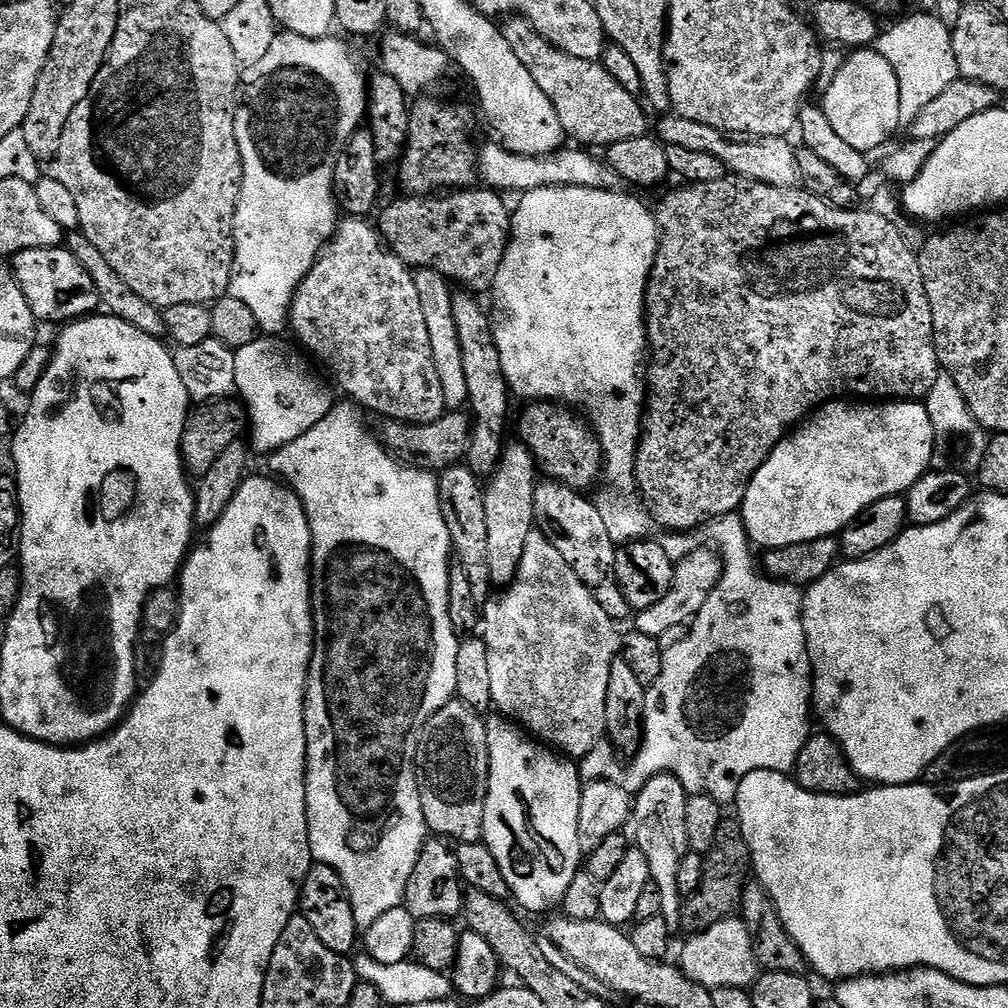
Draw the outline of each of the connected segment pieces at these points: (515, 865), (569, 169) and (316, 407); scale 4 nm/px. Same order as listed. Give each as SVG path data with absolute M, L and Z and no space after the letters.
M499 714L489 715L486 723L490 774L482 840L488 845L490 854L494 854L494 862L498 862L502 878L506 878L511 899L516 899L528 912L548 912L561 903L570 882L582 868L578 842L578 806L582 787L580 770L571 759L525 734L519 724Z
M492 142L478 152L478 176L487 187L501 193L533 192L535 188L606 188L616 190L622 181L613 168L609 168L603 159L595 160L593 153L576 146L565 147L555 155L536 159L510 153L499 142Z
M264 334L250 342L250 346L235 349L242 369L244 404L248 407L248 420L252 423L250 448L253 453L271 454L294 442L294 438L302 438L306 430L318 426L318 422L330 414L334 403L332 392L328 389L329 381L324 381L308 365L309 357L295 343L287 344L280 339L284 338Z

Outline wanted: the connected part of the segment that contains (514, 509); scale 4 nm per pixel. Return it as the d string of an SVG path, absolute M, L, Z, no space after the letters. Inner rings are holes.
M519 442L505 443L498 466L492 471L484 488L486 554L482 564L488 567L489 578L501 586L507 586L516 579L518 566L522 562L522 550L526 550L526 538L530 538L534 530L534 490L537 480L538 469L527 448Z

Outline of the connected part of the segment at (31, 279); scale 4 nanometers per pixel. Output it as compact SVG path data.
M67 247L17 252L11 257L10 267L18 286L22 286L22 294L26 294L26 302L37 321L49 320L52 324L63 326L74 320L83 320L101 307L98 290L94 290L94 280L90 274L86 274L82 262L78 262L78 258L74 258Z

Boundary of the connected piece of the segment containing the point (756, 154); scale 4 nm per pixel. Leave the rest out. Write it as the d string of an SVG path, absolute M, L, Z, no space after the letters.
M664 114L659 117L660 121L655 121L654 124L654 136L655 139L659 140L661 144L665 146L682 146L685 150L694 150L697 154L710 154L717 160L718 162L722 162L725 166L725 169L731 175L741 176L742 178L746 178L747 180L753 180L754 182L762 182L766 186L776 186L778 188L791 188L793 185L797 183L798 180L798 166L796 165L796 148L793 145L788 145L789 142L785 137L782 136L757 136L755 138L737 138L726 132L719 132L718 130L714 130L714 126L702 126L702 122L690 122L690 118L682 118L681 116L675 114Z

